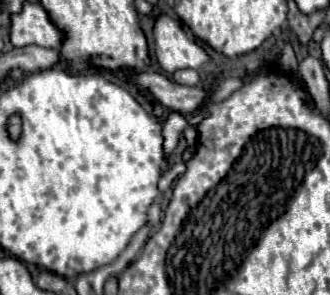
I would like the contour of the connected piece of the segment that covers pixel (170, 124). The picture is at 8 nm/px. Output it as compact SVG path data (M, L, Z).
M172 112L163 123L164 155L169 157L179 141L183 130L188 126L184 124L184 117L180 113Z

